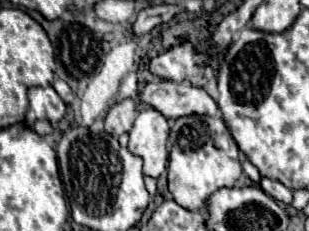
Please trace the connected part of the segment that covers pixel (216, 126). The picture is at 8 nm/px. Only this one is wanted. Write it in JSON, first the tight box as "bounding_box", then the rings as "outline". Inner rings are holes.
{"bounding_box":[169,114,243,210],"outline":[[[197,114],[181,116],[173,120],[169,132],[169,192],[183,208],[203,210],[219,188],[231,188],[239,180],[243,174],[239,158],[241,152],[221,118]]]}

